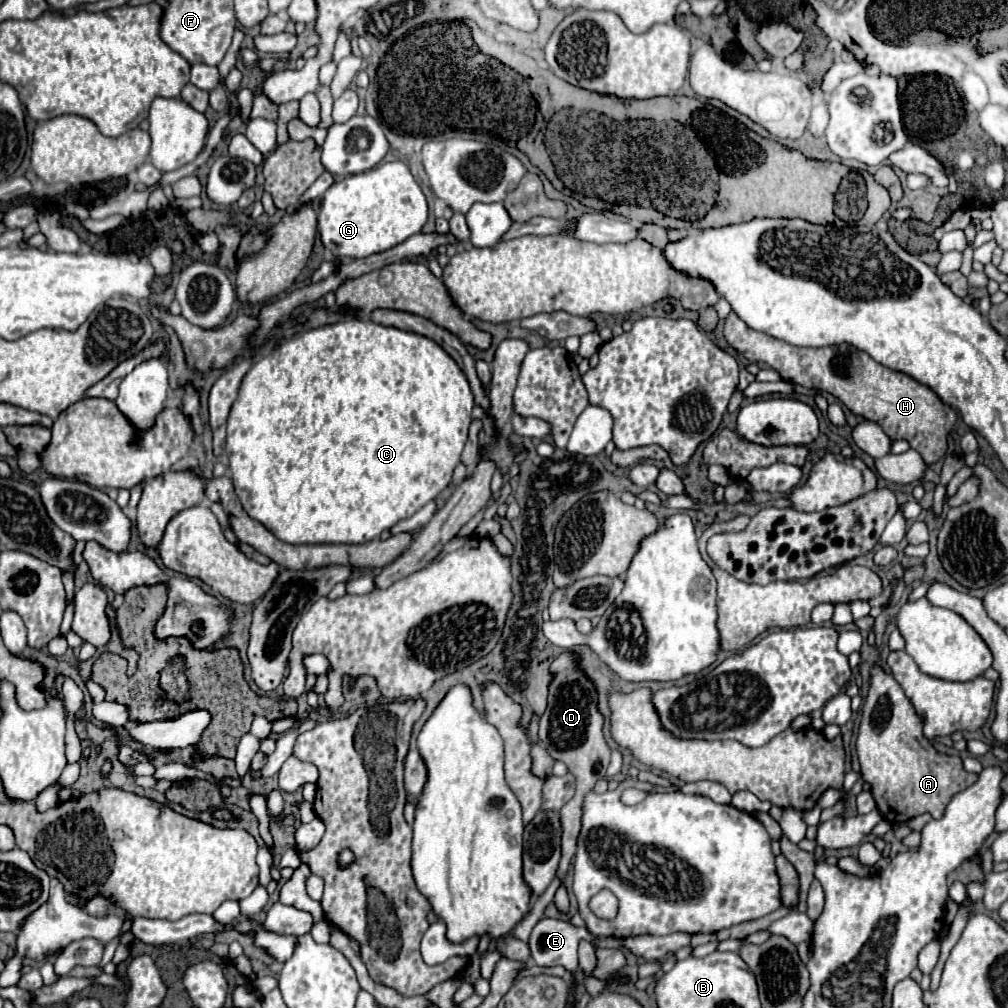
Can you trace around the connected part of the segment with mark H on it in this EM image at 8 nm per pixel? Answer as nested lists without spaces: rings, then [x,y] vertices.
[[[735,313],[727,317],[723,333],[727,343],[735,347],[741,355],[745,355],[749,361],[763,361],[787,381],[793,381],[807,389],[817,389],[835,395],[855,415],[879,423],[889,439],[909,441],[909,445],[919,451],[929,465],[945,455],[947,435],[957,421],[957,411],[945,405],[931,387],[917,383],[913,377],[879,365],[867,353],[847,343],[821,349],[789,345],[781,339],[747,327]]]

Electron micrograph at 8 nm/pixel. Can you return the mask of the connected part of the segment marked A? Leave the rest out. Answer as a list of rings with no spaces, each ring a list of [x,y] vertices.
[[[879,667],[871,671],[871,687],[857,733],[857,755],[861,777],[871,785],[871,795],[883,819],[891,823],[903,823],[923,813],[939,819],[943,817],[951,797],[977,781],[975,773],[967,773],[963,769],[961,757],[943,755],[929,743],[923,735],[923,721],[915,707],[899,683]]]

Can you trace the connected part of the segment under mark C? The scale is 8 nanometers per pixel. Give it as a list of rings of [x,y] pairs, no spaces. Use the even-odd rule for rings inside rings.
[[[341,319],[317,329],[301,331],[301,335],[283,341],[271,351],[271,355],[253,363],[241,381],[239,397],[235,399],[229,419],[227,419],[227,455],[233,473],[235,493],[243,509],[263,523],[275,537],[291,545],[303,543],[367,543],[381,535],[381,531],[391,529],[397,521],[411,517],[427,501],[435,499],[453,477],[453,471],[461,459],[463,445],[467,441],[467,431],[471,425],[471,411],[475,405],[475,395],[469,381],[455,359],[433,339],[419,333],[383,327],[375,321],[361,319]]]

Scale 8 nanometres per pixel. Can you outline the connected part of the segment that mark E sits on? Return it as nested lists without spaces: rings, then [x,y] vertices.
[[[541,919],[529,937],[531,957],[537,965],[563,965],[569,971],[577,969],[579,939],[593,941],[587,929],[577,929],[567,921]]]

